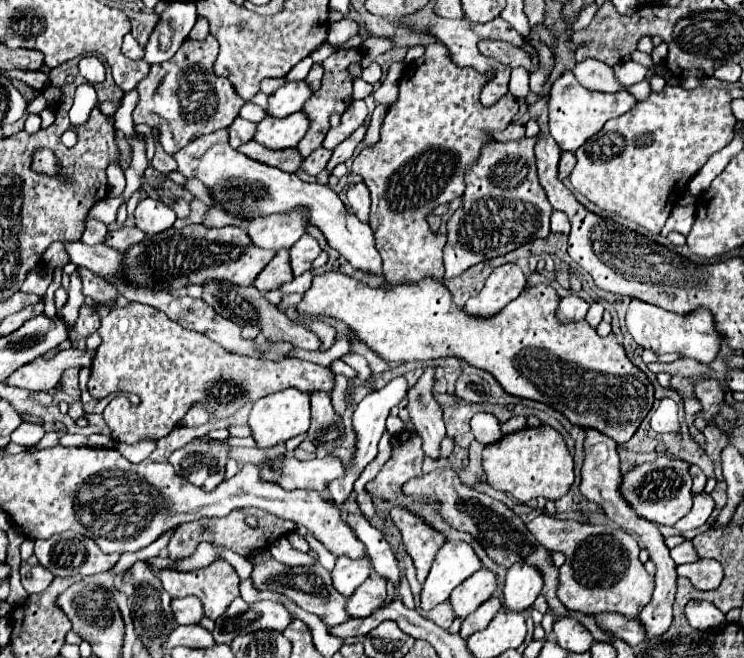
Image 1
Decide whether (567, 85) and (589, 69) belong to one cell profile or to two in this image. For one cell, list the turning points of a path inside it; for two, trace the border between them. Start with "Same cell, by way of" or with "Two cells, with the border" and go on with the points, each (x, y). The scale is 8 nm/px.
Two cells, with the border (573, 72), (578, 82), (588, 88), (588, 90), (614, 93), (623, 89)

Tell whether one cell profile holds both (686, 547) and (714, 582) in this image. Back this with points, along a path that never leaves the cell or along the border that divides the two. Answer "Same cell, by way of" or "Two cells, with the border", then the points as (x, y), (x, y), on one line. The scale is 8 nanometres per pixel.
Two cells, with the border (677, 565), (694, 563), (701, 560)

